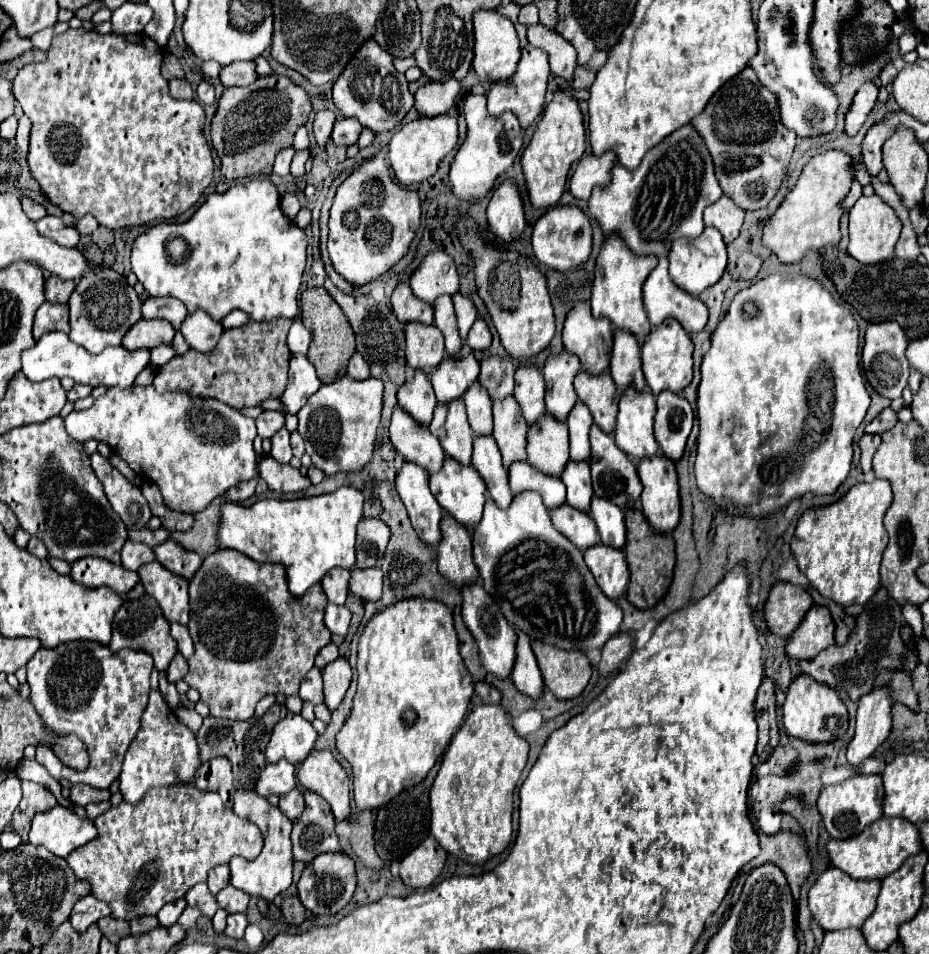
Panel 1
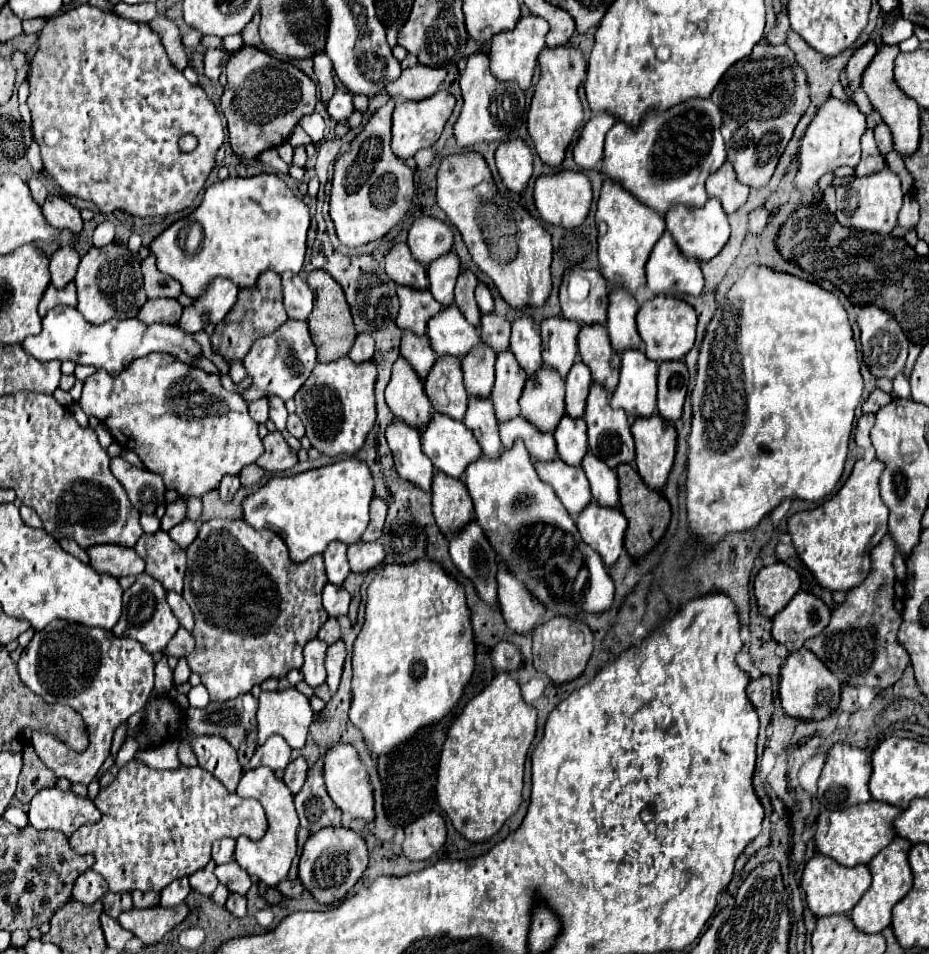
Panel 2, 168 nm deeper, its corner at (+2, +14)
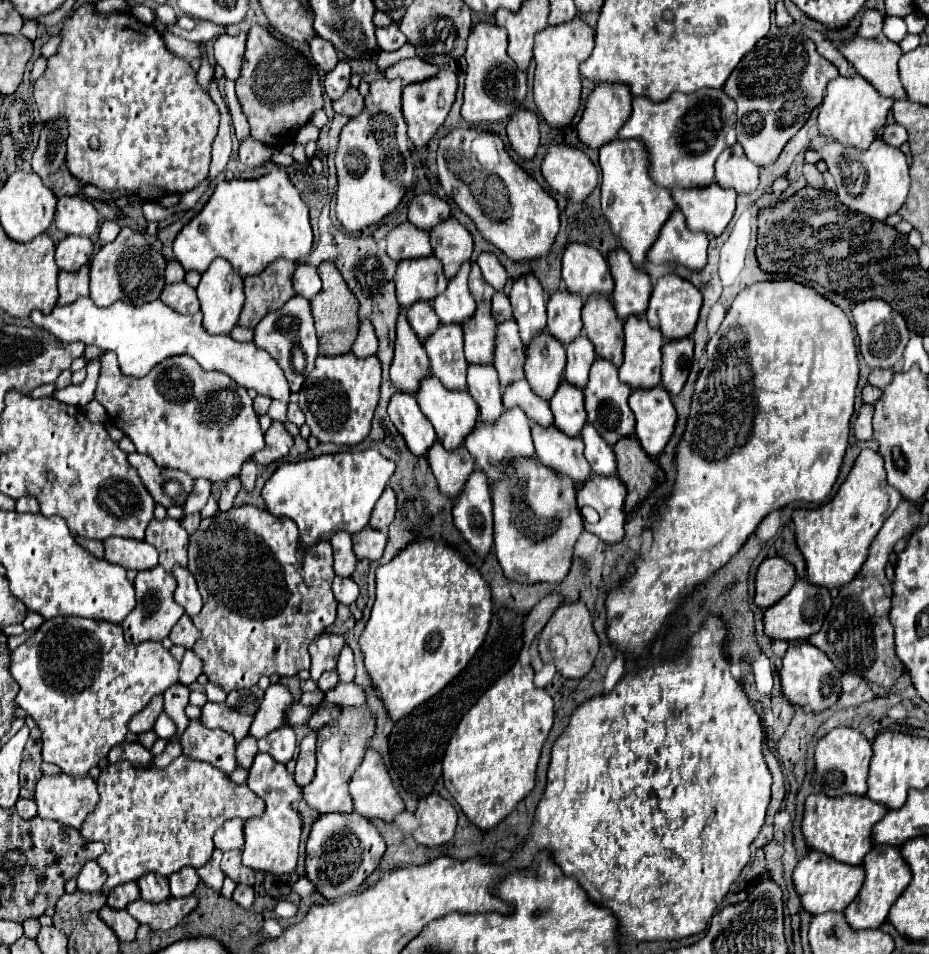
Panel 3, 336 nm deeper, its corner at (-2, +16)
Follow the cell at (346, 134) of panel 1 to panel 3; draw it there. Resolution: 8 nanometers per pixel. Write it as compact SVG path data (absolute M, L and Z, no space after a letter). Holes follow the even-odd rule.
M339 62L325 78L325 92L331 100L339 100L349 90L351 80L351 68L347 62Z

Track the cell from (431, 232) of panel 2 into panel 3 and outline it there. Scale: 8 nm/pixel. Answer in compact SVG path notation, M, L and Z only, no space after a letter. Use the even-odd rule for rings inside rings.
M419 194L413 198L409 206L409 222L419 230L431 232L435 226L449 218L449 204L433 194Z

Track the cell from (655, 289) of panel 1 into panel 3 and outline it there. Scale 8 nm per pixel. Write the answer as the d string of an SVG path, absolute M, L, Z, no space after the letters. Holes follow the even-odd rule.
M675 210L663 232L659 232L659 240L651 246L651 252L647 252L647 260L653 264L681 264L699 272L707 264L707 246L709 238L703 232L691 232L685 226L683 214Z

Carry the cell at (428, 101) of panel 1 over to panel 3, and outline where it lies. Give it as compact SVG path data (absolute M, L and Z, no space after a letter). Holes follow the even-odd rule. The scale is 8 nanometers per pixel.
M407 58L407 60L399 60L395 66L385 70L387 80L395 80L401 78L405 84L417 84L417 82L425 82L429 78L433 78L435 74L439 74L439 68L433 64L427 64L421 58Z

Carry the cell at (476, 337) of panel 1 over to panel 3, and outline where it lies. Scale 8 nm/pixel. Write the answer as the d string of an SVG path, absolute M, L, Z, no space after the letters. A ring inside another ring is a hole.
M481 254L477 258L477 264L479 264L481 272L483 272L483 280L487 284L491 284L495 292L501 292L503 286L505 286L505 280L507 280L503 264L493 254Z

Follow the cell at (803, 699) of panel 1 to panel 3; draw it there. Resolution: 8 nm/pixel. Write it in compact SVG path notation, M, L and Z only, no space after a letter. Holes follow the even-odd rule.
M789 642L789 648L783 656L783 666L779 670L779 678L781 678L781 690L785 698L791 704L797 704L803 710L815 714L835 706L841 694L841 674L835 672L831 660L827 660L827 656L823 656L823 652L819 652L819 648L815 648L809 642L801 642L801 646L799 642Z

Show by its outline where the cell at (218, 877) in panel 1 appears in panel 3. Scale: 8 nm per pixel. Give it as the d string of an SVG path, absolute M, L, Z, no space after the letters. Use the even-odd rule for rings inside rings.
M229 820L215 832L215 846L223 852L227 850L241 850L243 848L243 822L241 820Z

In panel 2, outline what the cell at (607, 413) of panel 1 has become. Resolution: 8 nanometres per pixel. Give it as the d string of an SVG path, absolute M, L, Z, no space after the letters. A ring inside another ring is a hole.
M581 326L579 332L581 360L591 368L593 380L603 384L609 392L615 390L619 380L621 354L613 350L605 326Z

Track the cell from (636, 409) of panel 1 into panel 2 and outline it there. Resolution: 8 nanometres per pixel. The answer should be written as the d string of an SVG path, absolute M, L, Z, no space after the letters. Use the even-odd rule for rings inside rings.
M643 348L623 352L621 376L611 394L611 408L623 408L631 418L657 412L657 362L651 362Z

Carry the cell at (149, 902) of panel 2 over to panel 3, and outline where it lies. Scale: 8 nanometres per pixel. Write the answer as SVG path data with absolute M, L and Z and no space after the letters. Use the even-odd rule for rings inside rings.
M147 874L137 884L139 884L139 890L141 890L141 898L147 900L147 902L163 902L171 896L169 894L169 880L163 878L163 876Z

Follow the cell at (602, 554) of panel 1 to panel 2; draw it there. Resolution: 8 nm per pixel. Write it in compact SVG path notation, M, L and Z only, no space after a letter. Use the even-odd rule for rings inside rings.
M593 500L587 508L581 510L575 526L579 526L583 542L587 542L595 552L599 552L605 566L617 562L619 554L623 552L623 538L627 530L627 522L619 506L607 508L599 506Z

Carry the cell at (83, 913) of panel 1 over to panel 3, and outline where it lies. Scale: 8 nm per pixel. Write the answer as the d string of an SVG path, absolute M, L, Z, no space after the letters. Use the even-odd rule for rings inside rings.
M87 862L77 876L77 886L81 892L91 894L91 892L99 892L101 886L105 884L105 880L107 880L107 874L99 868L99 864Z

